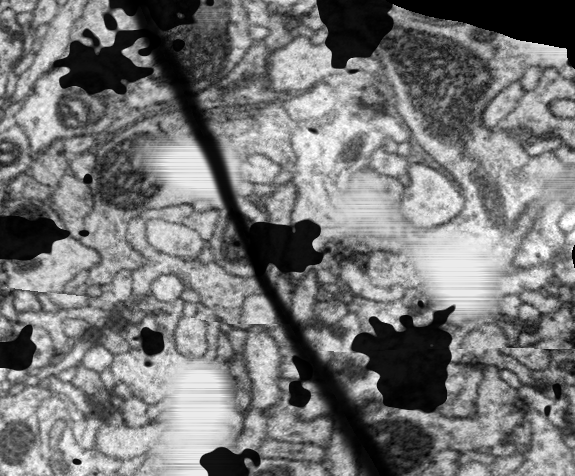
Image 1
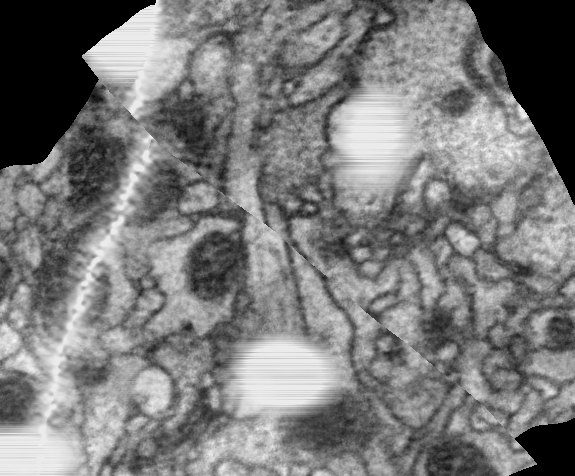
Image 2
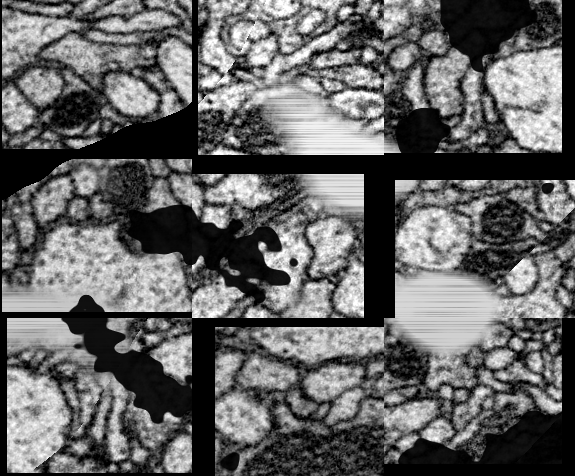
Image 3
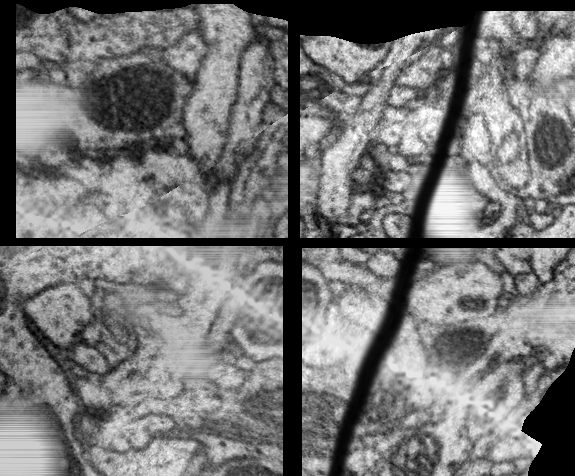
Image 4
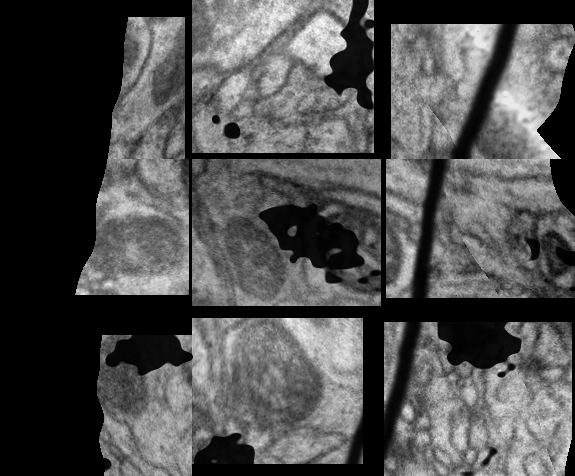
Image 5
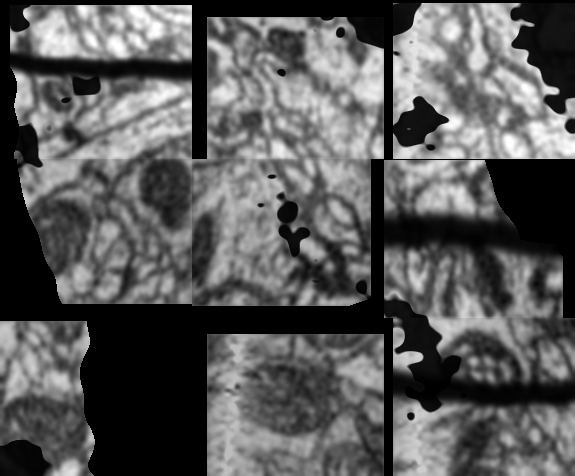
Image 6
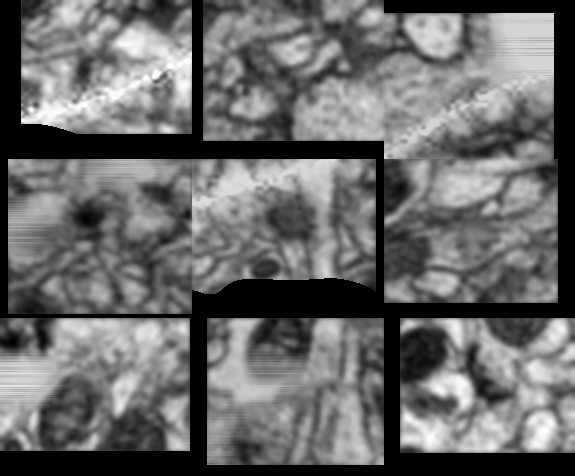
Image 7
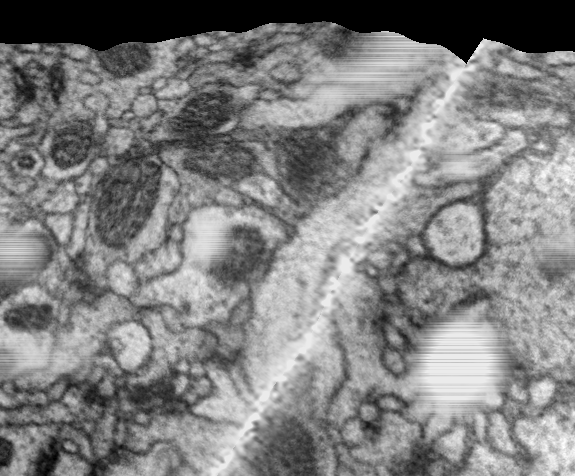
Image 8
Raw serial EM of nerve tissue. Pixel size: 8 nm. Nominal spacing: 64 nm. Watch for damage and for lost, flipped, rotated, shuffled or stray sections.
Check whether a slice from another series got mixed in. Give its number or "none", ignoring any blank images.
3

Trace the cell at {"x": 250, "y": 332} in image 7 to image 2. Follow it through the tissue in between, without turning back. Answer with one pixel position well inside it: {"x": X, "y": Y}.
{"x": 187, "y": 311}

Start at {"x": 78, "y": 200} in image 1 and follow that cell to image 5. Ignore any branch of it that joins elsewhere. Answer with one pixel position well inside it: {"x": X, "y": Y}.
{"x": 301, "y": 446}

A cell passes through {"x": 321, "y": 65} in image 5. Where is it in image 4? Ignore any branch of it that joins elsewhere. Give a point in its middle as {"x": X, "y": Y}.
{"x": 58, "y": 312}

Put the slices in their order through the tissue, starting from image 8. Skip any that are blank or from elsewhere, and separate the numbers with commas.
8, 2, 7, 6, 5, 4, 1

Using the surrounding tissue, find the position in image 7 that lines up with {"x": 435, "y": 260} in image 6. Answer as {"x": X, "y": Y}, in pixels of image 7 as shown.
{"x": 254, "y": 75}

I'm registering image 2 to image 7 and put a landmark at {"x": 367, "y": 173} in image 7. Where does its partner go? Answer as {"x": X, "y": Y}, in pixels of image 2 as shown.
{"x": 378, "y": 346}

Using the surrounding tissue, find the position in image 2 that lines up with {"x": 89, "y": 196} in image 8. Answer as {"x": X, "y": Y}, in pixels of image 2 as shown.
{"x": 31, "y": 327}

